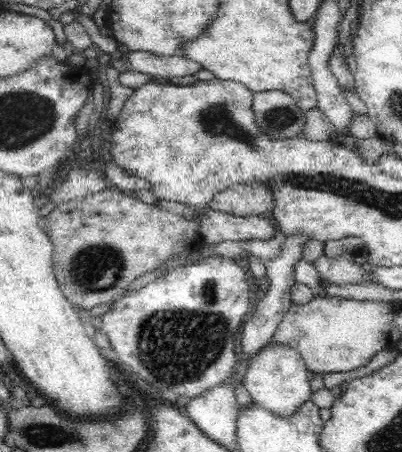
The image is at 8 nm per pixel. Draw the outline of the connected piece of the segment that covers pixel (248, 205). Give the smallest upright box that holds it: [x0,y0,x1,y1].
[210,180,274,218]

